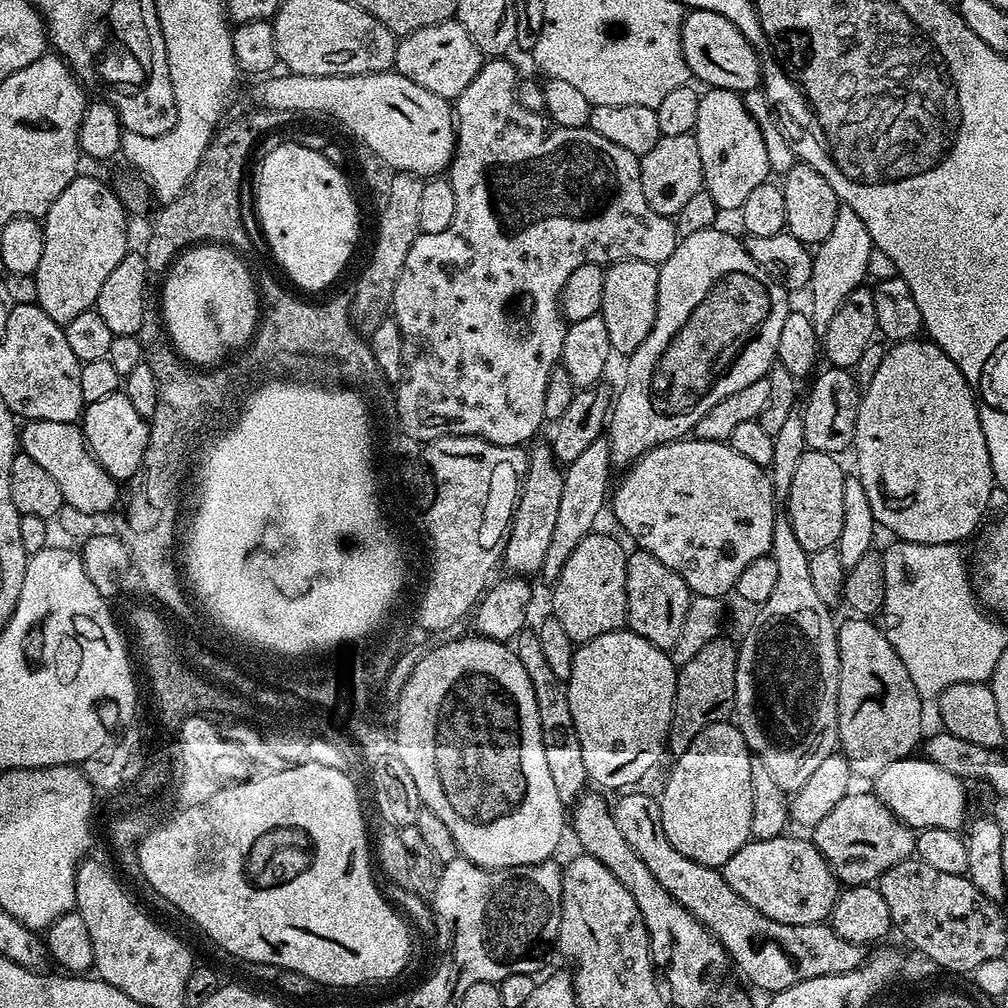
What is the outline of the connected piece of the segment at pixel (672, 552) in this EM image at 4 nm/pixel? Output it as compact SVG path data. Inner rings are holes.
M681 438L672 440L668 444L660 444L657 448L651 448L649 452L642 453L636 460L632 461L628 472L620 480L620 485L615 485L610 496L610 512L616 515L616 520L637 540L639 547L645 552L654 554L658 562L670 566L686 582L689 593L698 596L714 596L724 598L727 592L731 593L738 582L738 574L754 562L754 558L762 558L772 551L772 535L774 534L774 522L778 512L772 506L772 481L765 469L758 467L750 458L742 458L738 450L734 450L726 442L718 440L697 440L695 438Z

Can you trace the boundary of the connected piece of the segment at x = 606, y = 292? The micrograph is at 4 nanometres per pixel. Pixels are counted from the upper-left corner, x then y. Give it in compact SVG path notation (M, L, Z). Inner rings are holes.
M620 260L604 268L602 300L598 314L606 324L612 352L621 358L627 358L634 350L638 350L638 346L654 326L659 273L657 265L641 260Z

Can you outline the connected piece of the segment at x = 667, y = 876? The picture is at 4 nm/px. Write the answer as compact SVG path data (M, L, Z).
M628 790L623 793L624 796L617 804L611 805L614 814L614 822L618 822L618 830L622 830L622 838L630 842L630 846L646 862L646 867L650 869L650 874L662 882L666 891L683 906L693 918L700 921L709 932L715 936L716 941L724 947L728 953L729 961L737 968L750 983L756 988L761 988L767 994L775 994L794 986L798 982L806 982L810 978L822 978L823 976L833 976L834 974L846 974L855 972L860 965L865 963L866 952L865 945L846 942L827 923L819 924L783 924L768 918L766 914L760 913L749 902L743 900L742 896L736 894L730 888L723 871L708 868L704 864L694 862L686 858L666 838L662 830L659 819L654 815L657 811L658 804L655 799L652 800L640 790Z

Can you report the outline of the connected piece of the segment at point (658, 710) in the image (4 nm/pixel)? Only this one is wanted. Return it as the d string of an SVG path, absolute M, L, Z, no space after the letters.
M627 630L607 632L576 648L566 687L578 742L582 742L582 762L586 762L586 774L593 785L601 784L596 785L601 789L631 789L659 762L660 755L665 755L677 671L673 657L665 649L656 648L646 638Z

